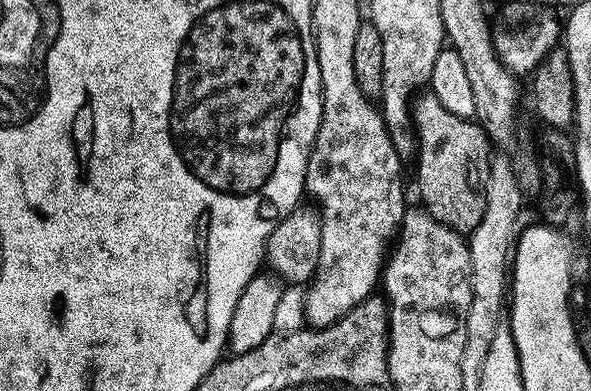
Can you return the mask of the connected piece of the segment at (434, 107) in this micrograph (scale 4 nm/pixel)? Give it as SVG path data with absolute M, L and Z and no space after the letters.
M432 92L422 93L412 108L417 131L417 186L425 201L424 209L444 226L469 236L482 224L487 210L491 139L480 122L455 116Z

